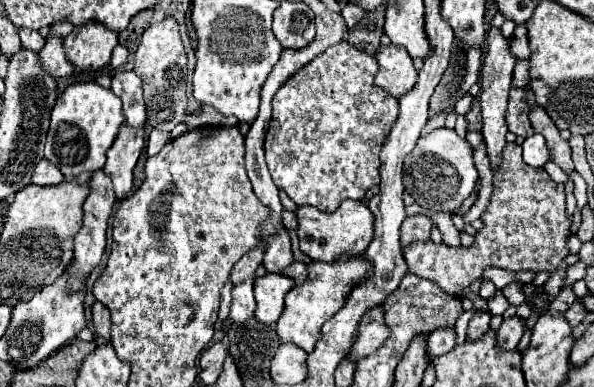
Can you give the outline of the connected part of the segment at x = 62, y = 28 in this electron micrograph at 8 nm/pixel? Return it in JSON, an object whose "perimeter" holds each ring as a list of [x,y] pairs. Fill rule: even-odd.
{"perimeter":[[[60,20],[60,22],[54,22],[54,24],[50,26],[50,34],[48,34],[48,36],[60,36],[60,38],[66,38],[66,36],[70,34],[70,30],[72,30],[72,24],[66,22],[66,20]]]}

